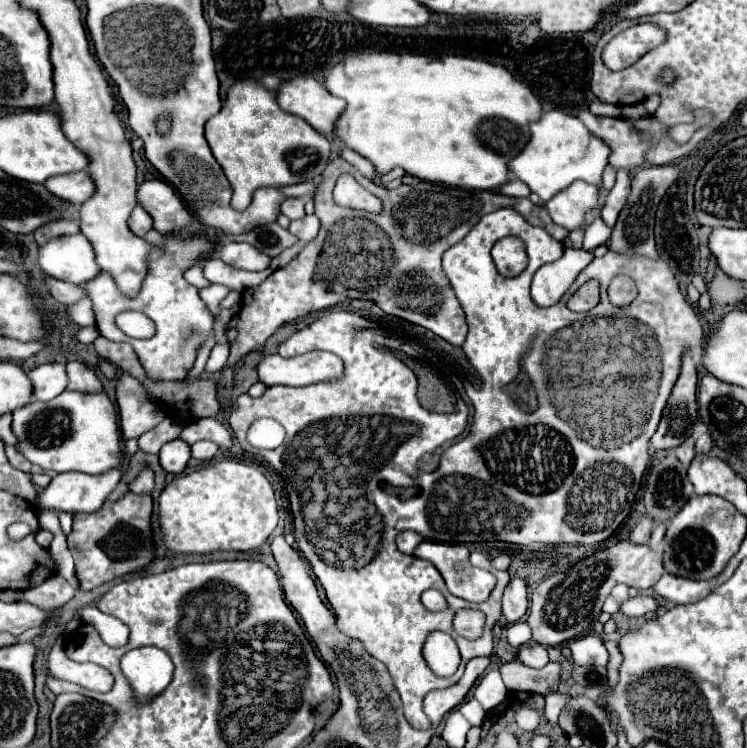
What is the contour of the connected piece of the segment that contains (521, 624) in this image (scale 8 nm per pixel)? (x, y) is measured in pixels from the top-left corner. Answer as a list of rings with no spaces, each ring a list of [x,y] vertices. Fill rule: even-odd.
[[[519,620],[515,624],[509,624],[505,628],[505,636],[507,636],[507,642],[513,644],[515,648],[519,648],[521,644],[525,644],[531,640],[531,628],[527,626],[525,620]],[[511,640],[523,640],[523,642],[511,642]]]

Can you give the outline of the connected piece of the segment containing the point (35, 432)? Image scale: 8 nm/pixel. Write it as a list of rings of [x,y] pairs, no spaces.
[[[69,392],[55,396],[49,402],[31,402],[31,406],[23,406],[13,412],[13,434],[17,436],[17,450],[33,464],[41,466],[43,470],[55,472],[83,472],[83,474],[103,474],[111,468],[123,466],[121,456],[121,436],[117,424],[117,412],[113,402],[105,392],[99,394],[83,394],[83,392]]]

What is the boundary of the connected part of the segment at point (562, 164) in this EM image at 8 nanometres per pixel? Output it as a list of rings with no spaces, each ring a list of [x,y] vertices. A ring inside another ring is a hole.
[[[549,110],[543,112],[537,122],[531,122],[531,138],[527,146],[509,162],[509,172],[523,180],[543,202],[547,202],[575,180],[599,186],[609,152],[611,150],[597,136],[593,136],[581,120],[561,110]]]

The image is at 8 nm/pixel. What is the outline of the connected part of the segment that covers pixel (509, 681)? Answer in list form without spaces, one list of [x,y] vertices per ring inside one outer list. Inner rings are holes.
[[[517,660],[509,662],[509,664],[503,664],[499,668],[501,676],[503,676],[503,682],[509,690],[513,692],[521,692],[521,690],[535,690],[533,688],[533,670],[531,668],[523,668],[523,664],[519,664]]]

